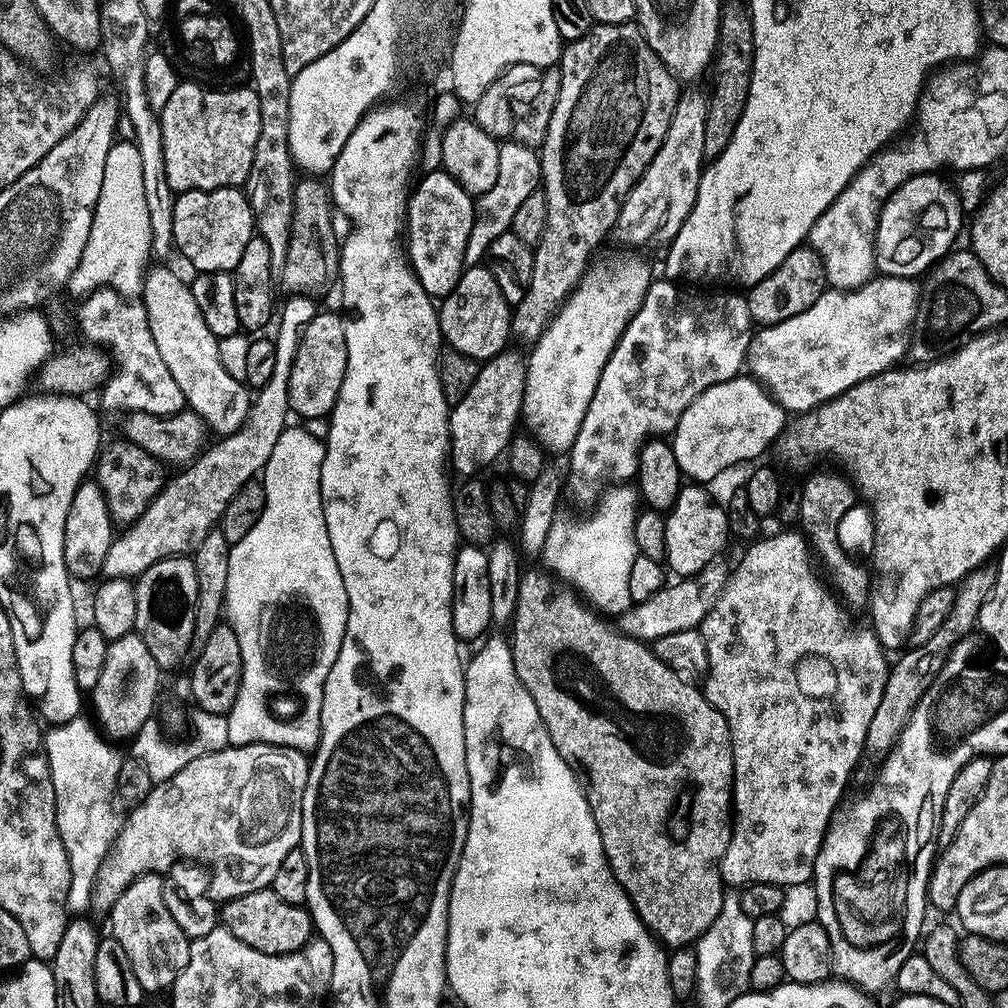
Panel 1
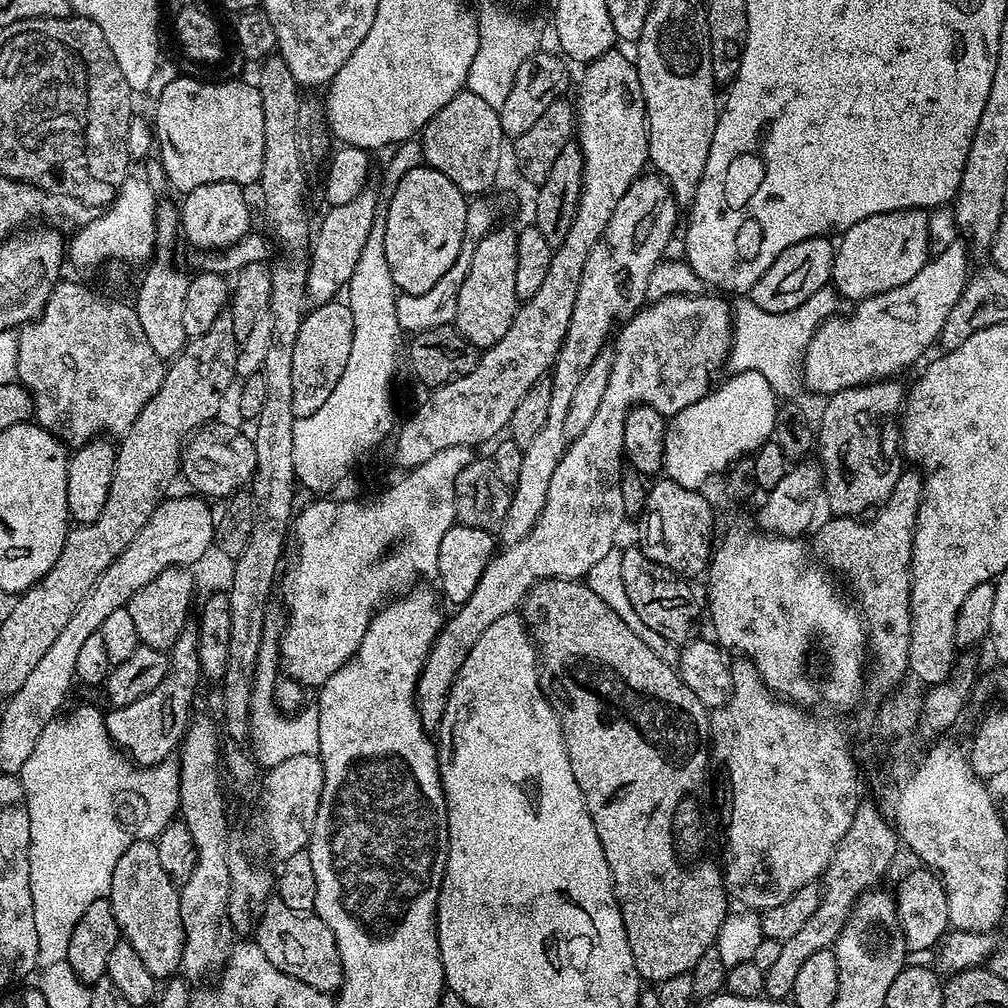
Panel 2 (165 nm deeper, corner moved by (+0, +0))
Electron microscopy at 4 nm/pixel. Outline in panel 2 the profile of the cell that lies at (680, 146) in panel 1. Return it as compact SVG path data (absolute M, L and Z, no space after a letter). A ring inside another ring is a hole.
M648 175L637 176L626 194L622 194L618 206L614 206L614 214L610 214L610 222L606 222L606 230L590 250L590 258L586 258L582 282L578 282L578 298L574 298L574 314L550 369L550 407L546 413L546 426L538 430L534 442L523 445L522 470L518 474L516 487L511 489L510 510L506 510L502 529L505 545L526 538L526 534L530 534L538 522L546 506L546 494L550 490L550 478L554 478L554 466L558 466L566 447L562 422L566 422L566 413L578 382L582 374L590 370L590 362L594 362L594 358L605 351L608 331L612 327L615 329L621 322L631 320L644 307L648 300L650 270L654 270L654 266L665 259L667 252L664 251L676 228L676 195L663 176Z

